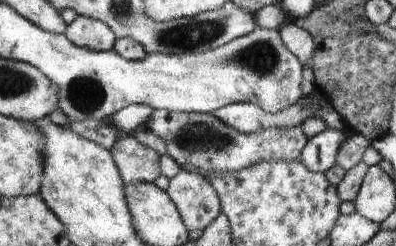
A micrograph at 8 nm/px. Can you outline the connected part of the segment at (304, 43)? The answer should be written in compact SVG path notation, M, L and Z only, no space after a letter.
M287 21L279 28L284 43L293 51L293 54L305 67L312 66L312 60L316 54L316 43L314 38L296 21Z

